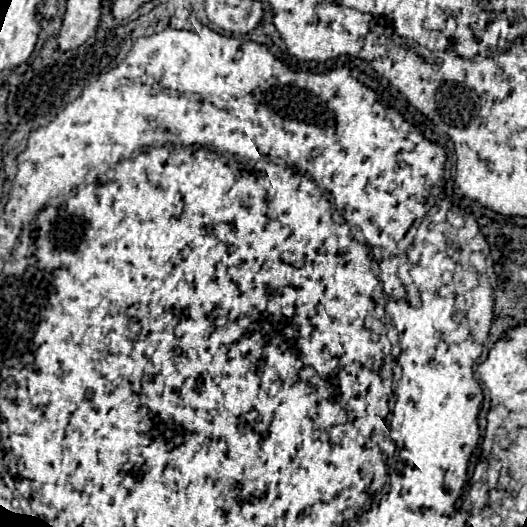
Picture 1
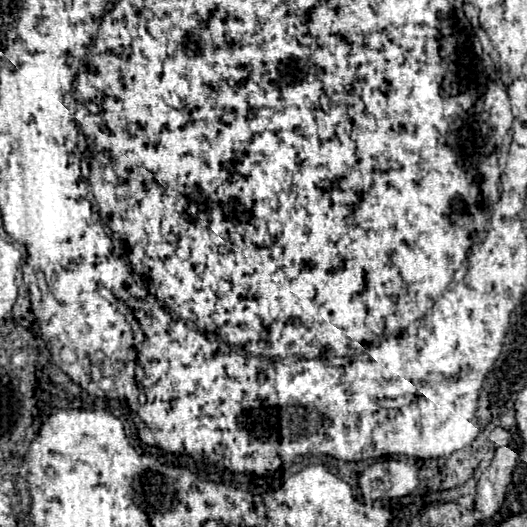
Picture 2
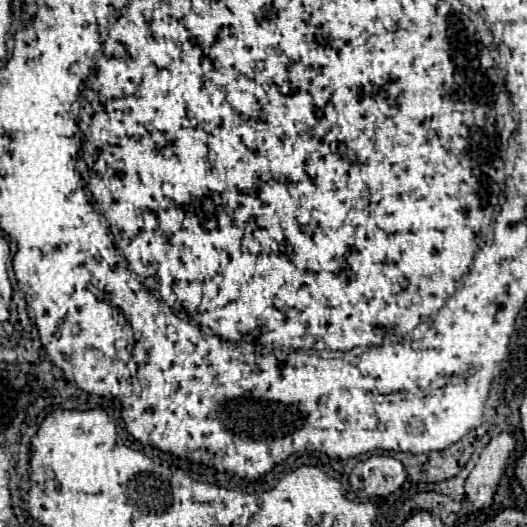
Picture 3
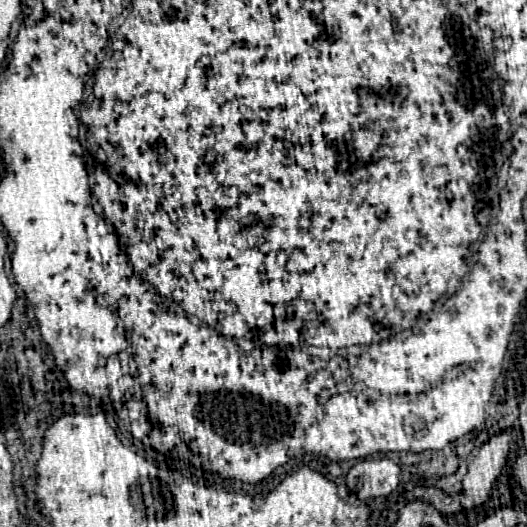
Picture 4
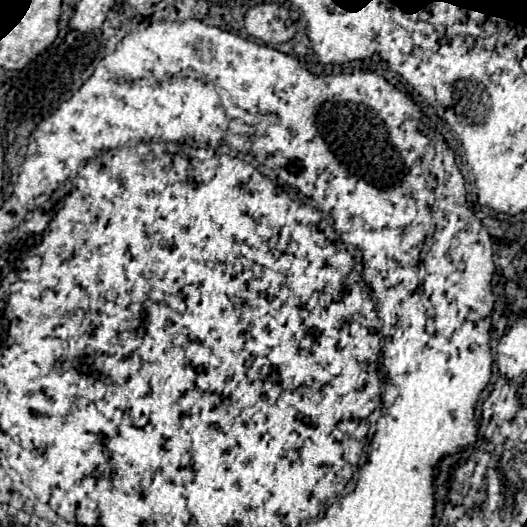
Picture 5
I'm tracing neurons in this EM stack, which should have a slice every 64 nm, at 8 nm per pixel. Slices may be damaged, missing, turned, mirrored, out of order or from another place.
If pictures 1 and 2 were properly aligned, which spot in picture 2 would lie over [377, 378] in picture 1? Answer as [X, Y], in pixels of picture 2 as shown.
[110, 205]

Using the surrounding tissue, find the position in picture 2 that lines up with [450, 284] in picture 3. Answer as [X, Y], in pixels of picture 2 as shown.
[444, 279]

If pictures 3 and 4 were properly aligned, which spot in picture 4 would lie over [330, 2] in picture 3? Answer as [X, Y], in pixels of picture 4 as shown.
[330, 2]

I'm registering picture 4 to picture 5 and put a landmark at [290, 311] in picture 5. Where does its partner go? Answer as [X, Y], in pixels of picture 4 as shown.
[218, 234]

